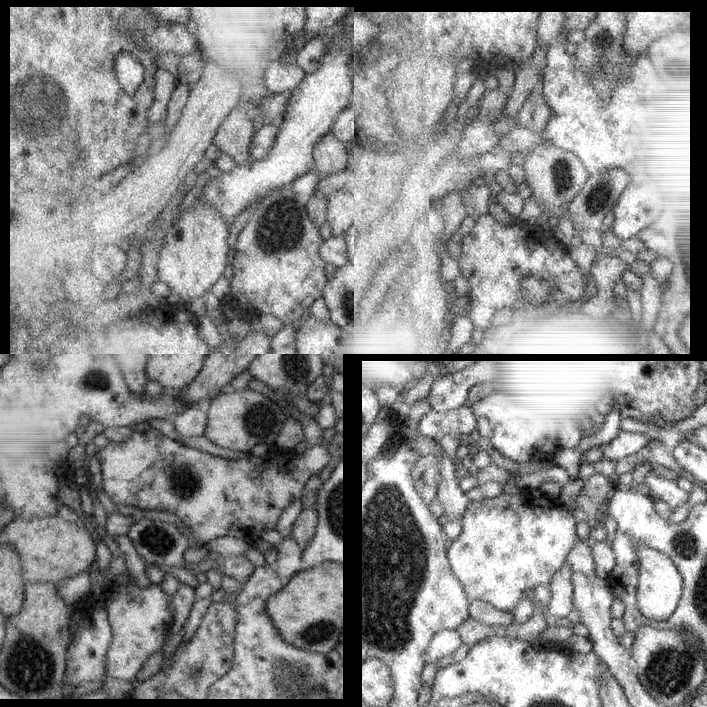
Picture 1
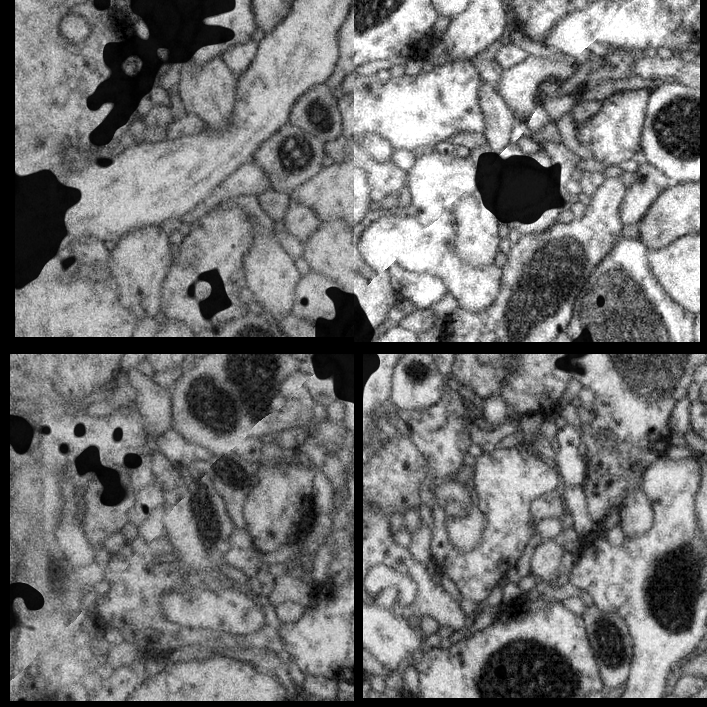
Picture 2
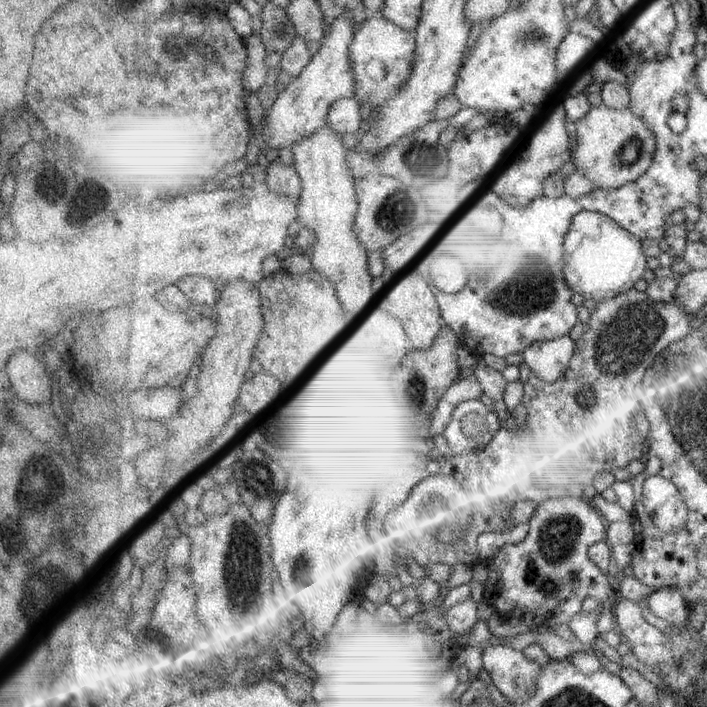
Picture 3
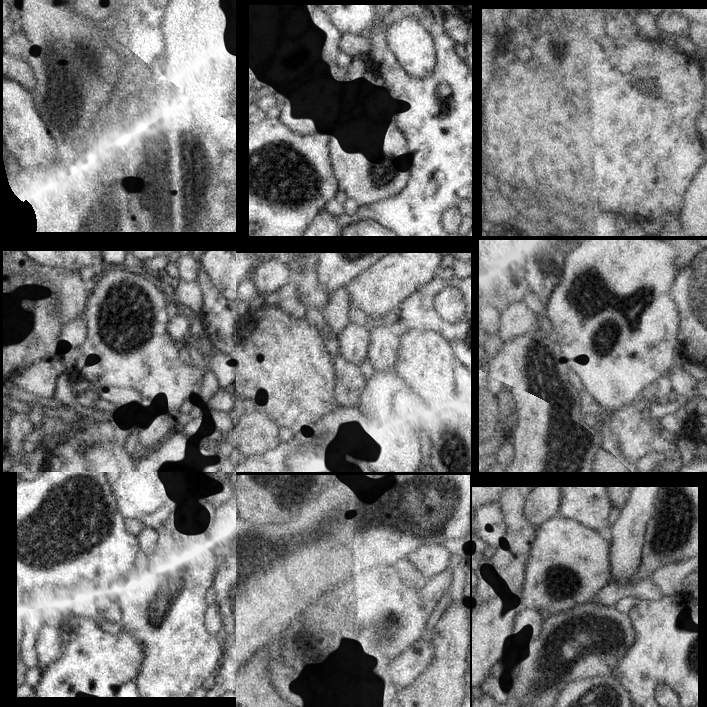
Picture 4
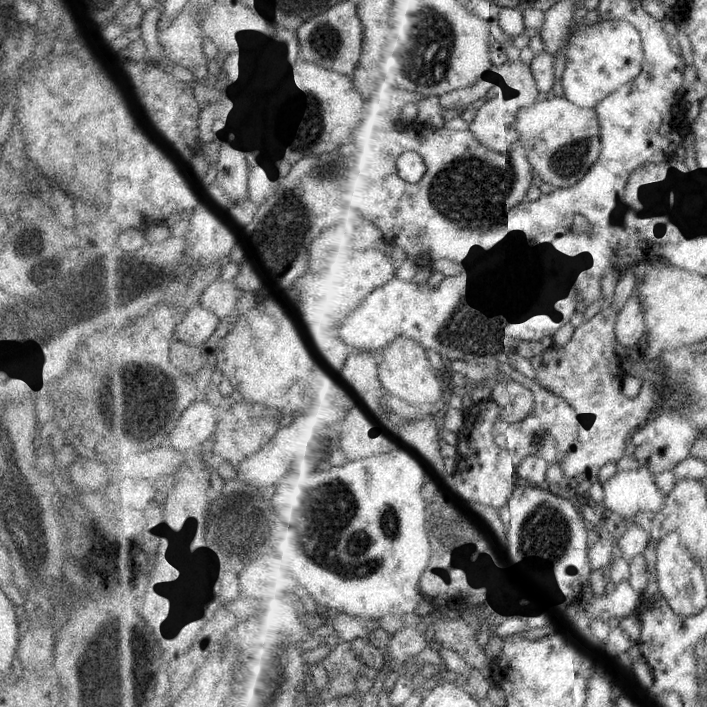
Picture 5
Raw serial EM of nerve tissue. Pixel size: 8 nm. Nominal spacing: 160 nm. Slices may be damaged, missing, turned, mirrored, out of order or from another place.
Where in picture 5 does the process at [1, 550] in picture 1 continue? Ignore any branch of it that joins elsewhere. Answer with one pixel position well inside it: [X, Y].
[406, 373]

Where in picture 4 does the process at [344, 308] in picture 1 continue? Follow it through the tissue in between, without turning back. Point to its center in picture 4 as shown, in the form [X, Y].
[388, 395]

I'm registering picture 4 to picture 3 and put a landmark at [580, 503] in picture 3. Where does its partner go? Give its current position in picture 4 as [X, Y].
[142, 277]

